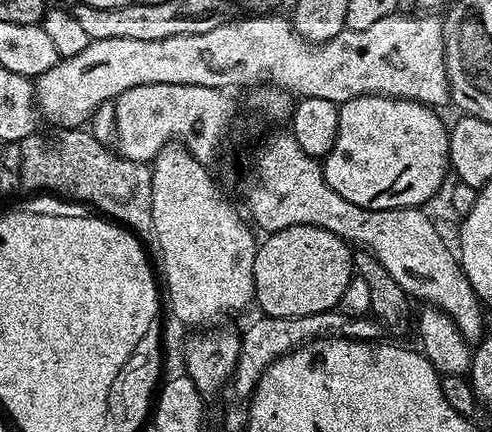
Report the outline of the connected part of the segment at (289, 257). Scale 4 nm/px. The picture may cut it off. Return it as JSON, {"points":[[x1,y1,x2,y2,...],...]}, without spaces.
{"points":[[293,225,289,229,272,231,264,239,258,244,253,261,254,302,259,303,263,315,309,317,313,313,333,311,340,306,342,295,353,278,353,251,344,239,313,225]]}

